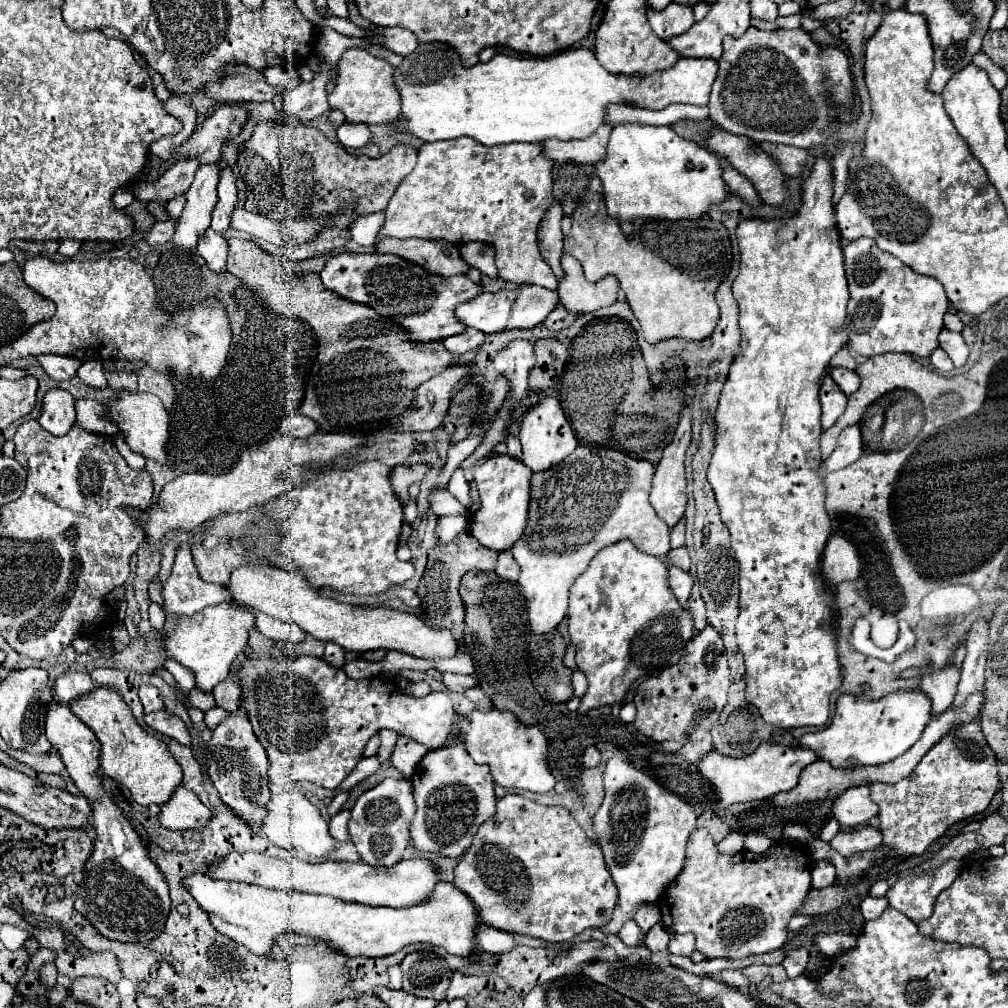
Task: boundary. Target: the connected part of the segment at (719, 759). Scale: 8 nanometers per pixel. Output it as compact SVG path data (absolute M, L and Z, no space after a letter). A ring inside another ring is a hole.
M760 744L758 750L744 758L726 758L720 752L710 752L698 762L700 774L712 782L716 790L716 800L710 806L712 810L728 808L736 802L758 802L768 800L780 792L788 792L798 784L798 776L804 770L804 766L816 762L818 756L806 746L780 746L780 744Z

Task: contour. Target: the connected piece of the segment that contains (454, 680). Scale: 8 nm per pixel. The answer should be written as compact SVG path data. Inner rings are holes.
M444 672L442 674L442 682L450 692L466 692L466 688L476 686L476 680L472 676L462 676L462 674L452 674L452 672Z

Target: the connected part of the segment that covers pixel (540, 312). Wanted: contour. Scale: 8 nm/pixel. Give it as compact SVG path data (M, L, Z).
M518 286L516 290L500 290L496 294L482 292L478 298L470 298L456 306L454 314L458 322L462 322L468 328L476 328L484 334L512 330L512 328L534 328L540 324L558 304L558 292L540 288L540 286Z

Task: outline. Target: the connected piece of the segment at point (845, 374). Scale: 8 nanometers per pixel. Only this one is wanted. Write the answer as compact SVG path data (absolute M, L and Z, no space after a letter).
M832 368L830 376L844 390L846 396L854 394L860 388L860 380L858 380L858 374L854 370L848 370L848 368Z

